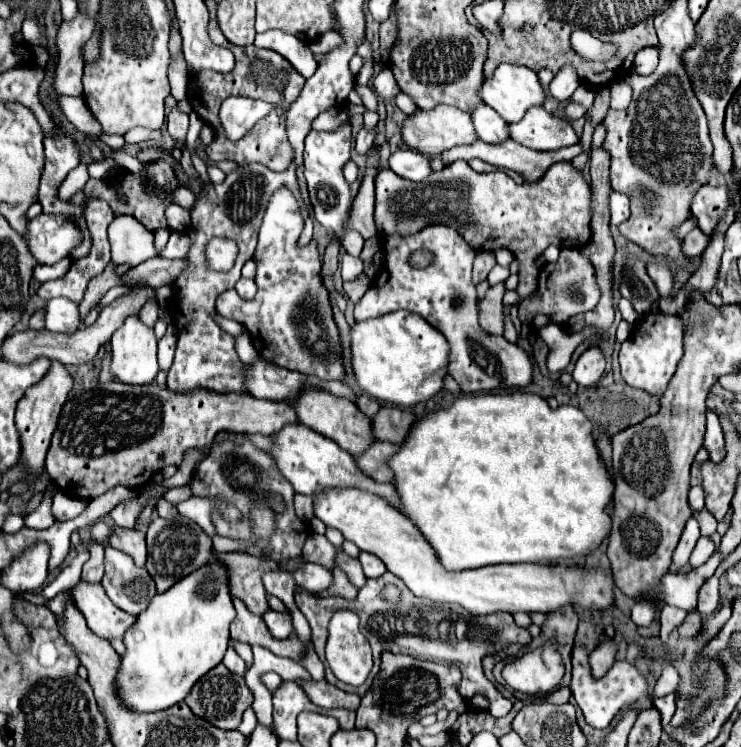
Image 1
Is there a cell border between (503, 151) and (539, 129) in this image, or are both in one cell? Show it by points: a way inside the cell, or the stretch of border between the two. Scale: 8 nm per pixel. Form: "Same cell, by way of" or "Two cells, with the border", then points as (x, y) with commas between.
Two cells, with the border (509, 137), (514, 142), (522, 144), (522, 146), (526, 146), (530, 150), (537, 151), (559, 150), (560, 148), (570, 147), (578, 143)

